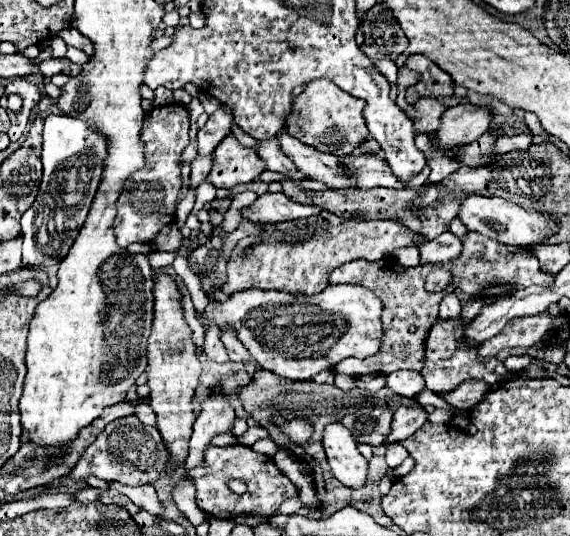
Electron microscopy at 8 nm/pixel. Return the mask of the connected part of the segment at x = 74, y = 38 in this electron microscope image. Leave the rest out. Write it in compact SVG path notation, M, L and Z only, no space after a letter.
M62 29L60 33L56 33L56 37L62 37L66 45L72 45L76 49L82 49L86 55L94 53L94 47L90 45L90 41L86 37L82 37L82 33L78 29Z

